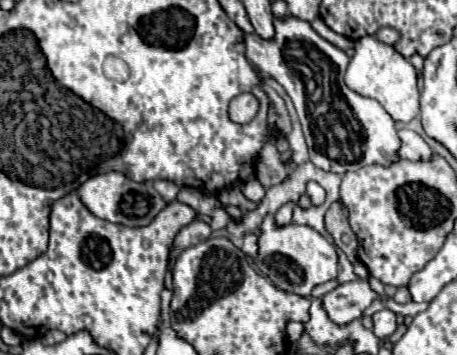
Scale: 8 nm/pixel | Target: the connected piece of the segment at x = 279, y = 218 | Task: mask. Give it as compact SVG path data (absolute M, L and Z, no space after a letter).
M292 202L283 205L275 214L275 220L279 226L289 224L292 220L292 212L294 210L294 204Z

